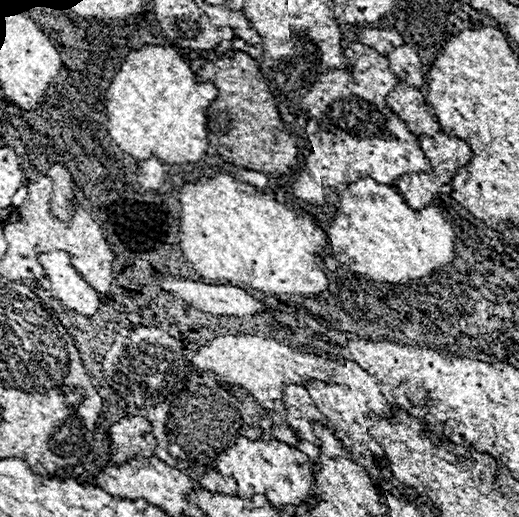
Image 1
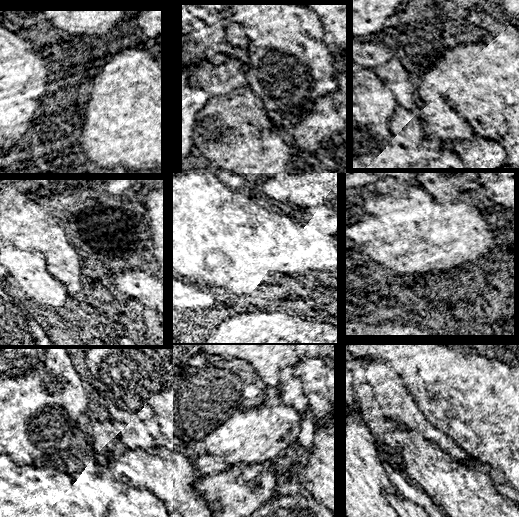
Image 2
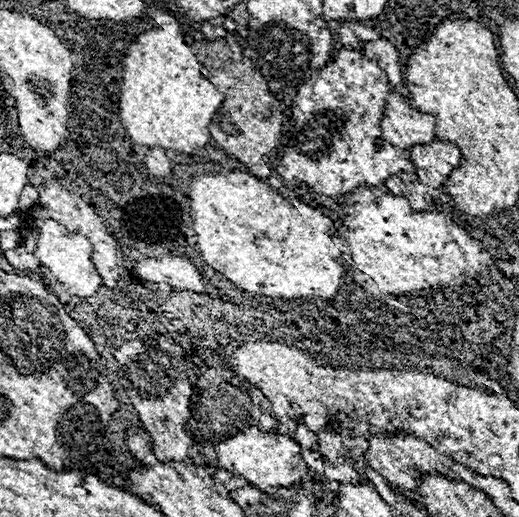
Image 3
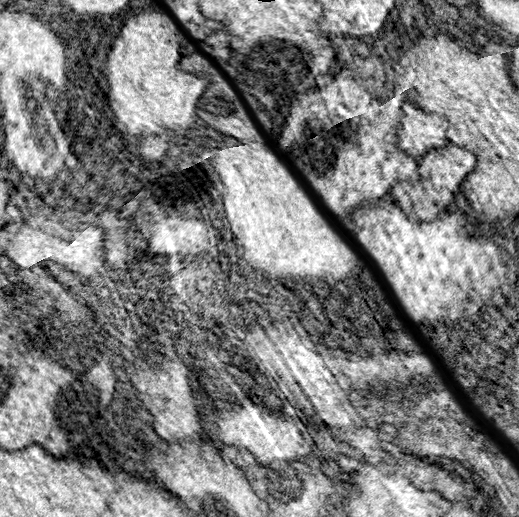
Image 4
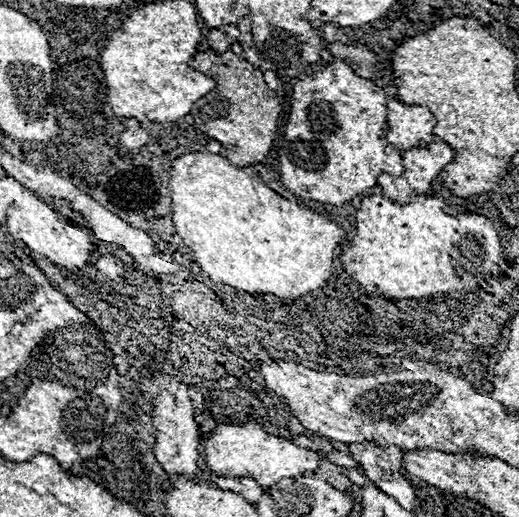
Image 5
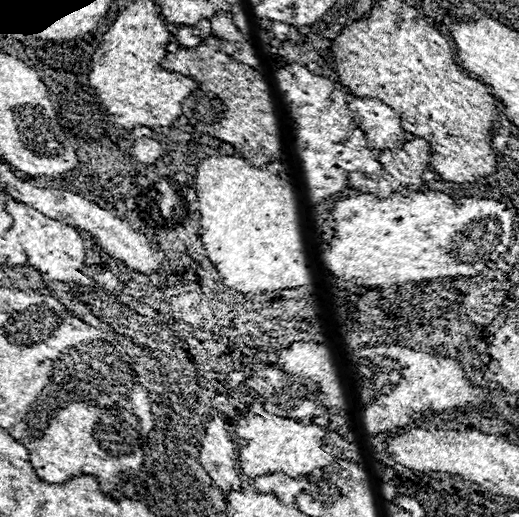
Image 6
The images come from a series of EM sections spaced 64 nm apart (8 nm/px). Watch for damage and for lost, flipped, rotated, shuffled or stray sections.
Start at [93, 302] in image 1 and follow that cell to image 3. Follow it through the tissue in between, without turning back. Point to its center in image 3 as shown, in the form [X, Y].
[68, 255]

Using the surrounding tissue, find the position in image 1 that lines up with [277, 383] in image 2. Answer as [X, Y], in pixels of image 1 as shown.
[278, 417]

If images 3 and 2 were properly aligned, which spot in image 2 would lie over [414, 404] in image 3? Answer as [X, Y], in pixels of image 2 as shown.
[417, 372]

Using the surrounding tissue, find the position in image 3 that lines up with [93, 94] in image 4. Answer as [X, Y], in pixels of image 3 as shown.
[103, 96]

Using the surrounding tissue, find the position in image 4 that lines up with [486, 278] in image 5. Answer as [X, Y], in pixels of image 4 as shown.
[490, 312]

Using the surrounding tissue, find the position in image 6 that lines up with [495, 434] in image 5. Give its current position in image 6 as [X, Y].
[471, 405]

